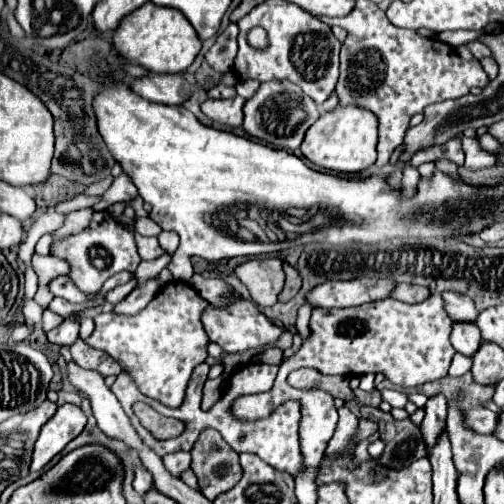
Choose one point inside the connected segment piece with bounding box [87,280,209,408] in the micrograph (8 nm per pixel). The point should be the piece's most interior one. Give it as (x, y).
(160, 346)

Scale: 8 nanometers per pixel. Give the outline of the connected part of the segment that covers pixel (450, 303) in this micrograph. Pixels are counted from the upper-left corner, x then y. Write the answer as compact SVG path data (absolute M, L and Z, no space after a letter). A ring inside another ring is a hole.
M441 292L445 310L453 322L475 322L477 320L477 310L471 298L459 294L459 292Z

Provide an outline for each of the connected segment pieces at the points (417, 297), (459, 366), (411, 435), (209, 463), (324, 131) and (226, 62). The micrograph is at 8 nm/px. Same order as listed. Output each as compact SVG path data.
M410 283L395 284L395 288L391 290L391 296L397 300L403 300L407 304L415 304L415 302L423 302L431 292L423 286L415 286Z
M455 354L453 356L453 362L451 362L451 368L449 368L449 376L451 378L459 378L459 376L465 376L467 372L471 370L471 358L467 358L465 354Z
M363 406L360 412L362 417L379 424L381 440L387 444L383 456L379 458L379 462L383 466L405 468L413 460L423 458L427 454L427 446L423 442L421 426L413 424L409 418L407 420L395 420L391 414L375 410L371 406Z
M203 430L191 450L191 458L191 470L199 478L201 494L209 500L215 500L217 494L227 492L241 480L239 454L223 442L217 430Z
M337 106L331 112L321 112L319 120L307 130L305 140L301 144L301 152L305 158L309 158L315 166L321 166L325 170L333 172L361 172L367 166L371 166L377 158L377 128L379 122L371 110L363 110L363 106Z
M231 22L215 40L215 44L209 48L209 52L205 54L207 64L217 72L229 72L233 68L233 58L237 54L237 34L239 28L235 22Z

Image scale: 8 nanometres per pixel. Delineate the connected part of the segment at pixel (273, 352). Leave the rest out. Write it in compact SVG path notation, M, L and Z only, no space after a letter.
M267 348L267 350L259 352L255 358L259 358L261 362L271 362L271 364L281 364L285 360L283 350L279 350L279 348Z

